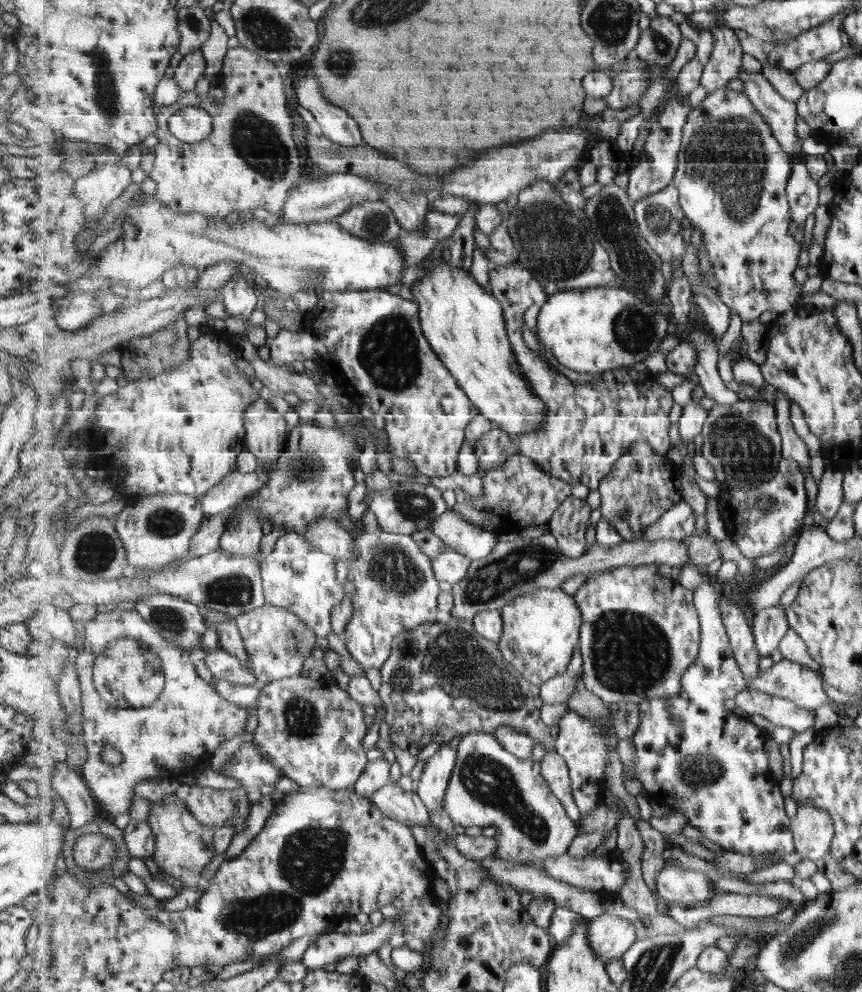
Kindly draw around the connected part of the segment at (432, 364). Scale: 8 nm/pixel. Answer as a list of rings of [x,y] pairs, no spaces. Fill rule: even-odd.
[[[381,289],[321,291],[316,294],[318,305],[302,316],[303,330],[293,334],[280,333],[271,341],[270,358],[274,364],[283,367],[293,360],[316,360],[321,373],[333,378],[334,386],[341,390],[345,388],[348,395],[385,420],[389,451],[405,460],[412,460],[416,472],[430,478],[455,474],[457,464],[459,466],[459,450],[465,442],[465,428],[481,411],[430,346],[419,320],[418,304]]]

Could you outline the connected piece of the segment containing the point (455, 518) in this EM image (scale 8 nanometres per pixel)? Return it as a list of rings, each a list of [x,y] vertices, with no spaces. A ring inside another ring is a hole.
[[[452,510],[442,514],[431,528],[451,550],[473,561],[487,558],[499,544],[497,532],[489,532],[471,524]]]

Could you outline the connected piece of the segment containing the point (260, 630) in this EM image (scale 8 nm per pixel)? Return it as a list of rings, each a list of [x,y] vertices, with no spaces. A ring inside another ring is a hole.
[[[269,603],[239,615],[237,623],[250,656],[252,670],[262,686],[271,681],[299,676],[303,664],[311,657],[318,643],[317,633],[313,632],[297,614]]]

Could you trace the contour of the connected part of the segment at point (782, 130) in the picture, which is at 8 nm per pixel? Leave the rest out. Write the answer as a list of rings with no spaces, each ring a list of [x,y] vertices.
[[[745,68],[741,69],[739,78],[745,86],[746,95],[770,123],[783,150],[805,159],[807,155],[801,151],[797,137],[798,103],[785,100],[762,73],[751,74]]]

